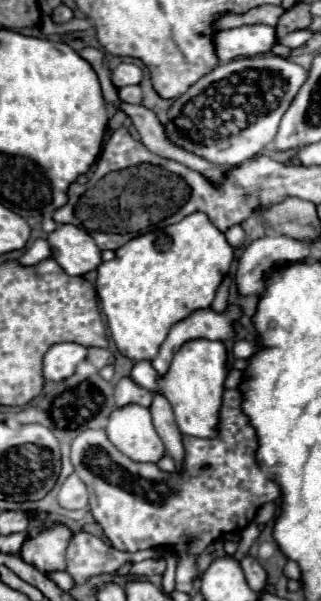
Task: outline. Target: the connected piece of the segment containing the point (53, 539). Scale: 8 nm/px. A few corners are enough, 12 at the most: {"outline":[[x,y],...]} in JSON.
{"outline":[[44,528],[22,544],[22,560],[40,572],[66,568],[72,532]]}

